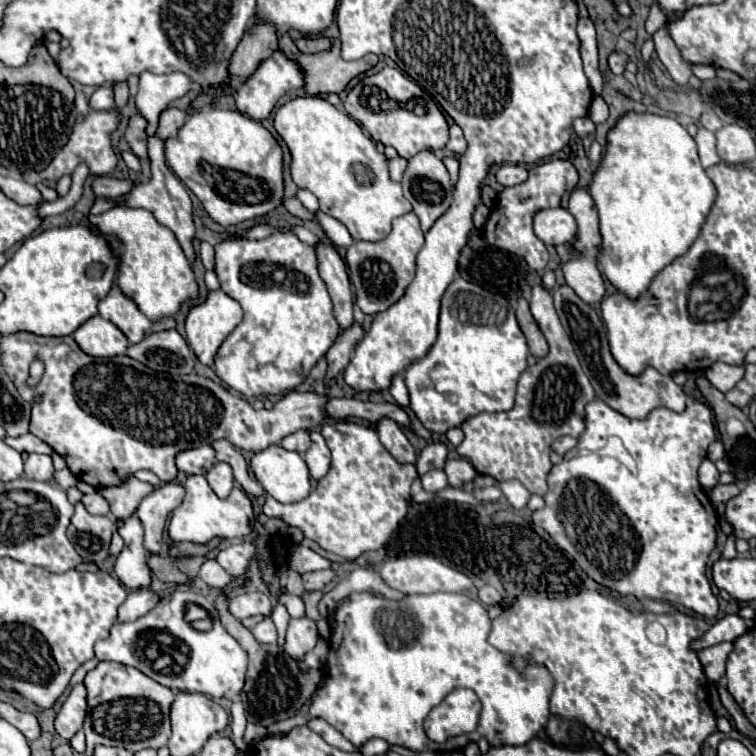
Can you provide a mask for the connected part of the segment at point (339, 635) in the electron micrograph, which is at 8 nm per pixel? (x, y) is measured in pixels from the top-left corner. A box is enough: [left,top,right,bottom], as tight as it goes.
[309,592,553,752]

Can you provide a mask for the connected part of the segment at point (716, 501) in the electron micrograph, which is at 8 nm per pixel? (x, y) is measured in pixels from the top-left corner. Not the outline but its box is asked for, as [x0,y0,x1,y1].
[709,484,741,514]

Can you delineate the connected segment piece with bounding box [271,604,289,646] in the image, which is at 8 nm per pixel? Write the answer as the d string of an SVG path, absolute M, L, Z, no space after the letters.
M277 604L277 606L275 606L275 610L273 610L273 614L271 614L271 618L273 618L275 626L277 626L279 646L283 646L283 644L285 644L285 630L287 630L287 622L289 622L289 614L287 614L285 606L283 606L283 604Z

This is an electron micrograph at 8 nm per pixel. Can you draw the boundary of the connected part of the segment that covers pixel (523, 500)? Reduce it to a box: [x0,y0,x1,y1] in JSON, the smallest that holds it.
[501,480,529,508]

